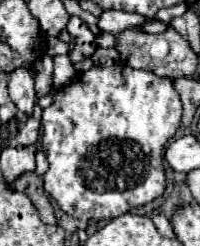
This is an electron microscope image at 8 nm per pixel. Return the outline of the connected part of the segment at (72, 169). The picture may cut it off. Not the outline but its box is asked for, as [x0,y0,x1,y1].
[41,62,181,222]

